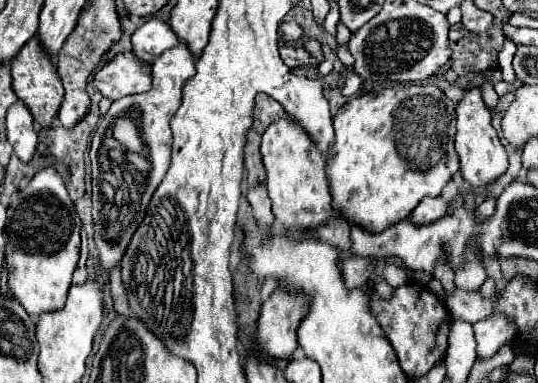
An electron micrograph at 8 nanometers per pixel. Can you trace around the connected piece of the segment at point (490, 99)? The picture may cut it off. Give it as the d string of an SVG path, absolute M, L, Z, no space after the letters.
M487 70L485 72L486 81L480 86L482 90L482 97L489 109L494 109L499 101L499 96L494 90L493 85L490 82L490 77L493 76L493 70Z

